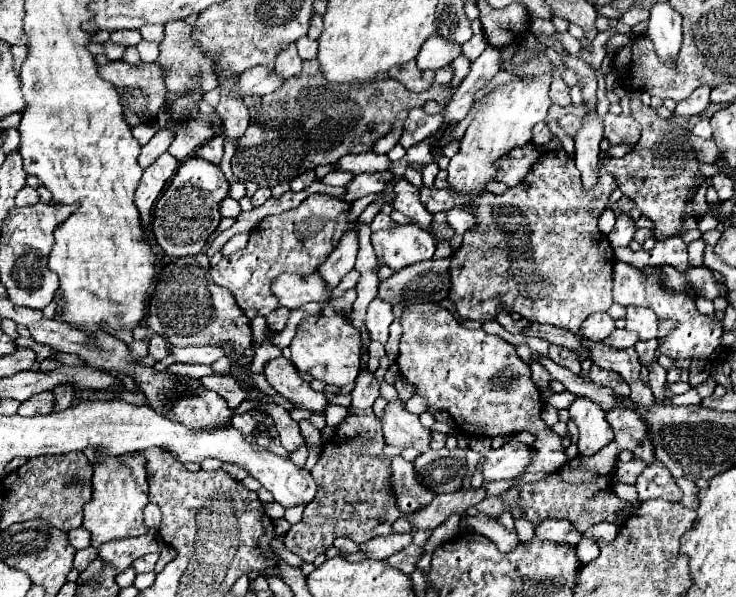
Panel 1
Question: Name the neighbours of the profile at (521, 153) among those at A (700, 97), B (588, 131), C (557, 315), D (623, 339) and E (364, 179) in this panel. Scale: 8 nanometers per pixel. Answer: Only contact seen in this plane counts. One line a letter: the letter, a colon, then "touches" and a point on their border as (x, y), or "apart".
A: apart
B: apart
C: touches (528, 172)
D: apart
E: apart

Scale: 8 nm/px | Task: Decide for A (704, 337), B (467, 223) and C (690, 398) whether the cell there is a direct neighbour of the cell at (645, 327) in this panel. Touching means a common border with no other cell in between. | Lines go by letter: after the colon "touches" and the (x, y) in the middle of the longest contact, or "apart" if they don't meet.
A: touches (645, 307)
B: apart
C: apart

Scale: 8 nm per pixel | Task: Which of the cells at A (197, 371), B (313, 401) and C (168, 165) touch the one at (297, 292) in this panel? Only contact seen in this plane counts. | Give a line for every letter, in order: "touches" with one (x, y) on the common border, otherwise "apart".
A: apart
B: apart
C: apart

